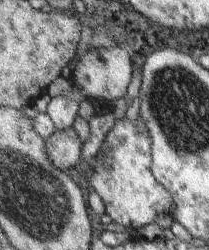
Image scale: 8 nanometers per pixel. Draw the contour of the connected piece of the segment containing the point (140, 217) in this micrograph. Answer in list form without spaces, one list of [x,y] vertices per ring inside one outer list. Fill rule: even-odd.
[[[140,115],[134,121],[124,117],[109,131],[104,151],[98,155],[100,161],[88,175],[88,185],[102,198],[106,213],[126,230],[137,232],[150,223],[154,224],[160,213],[173,217],[173,195],[153,172],[152,144],[149,127]]]

